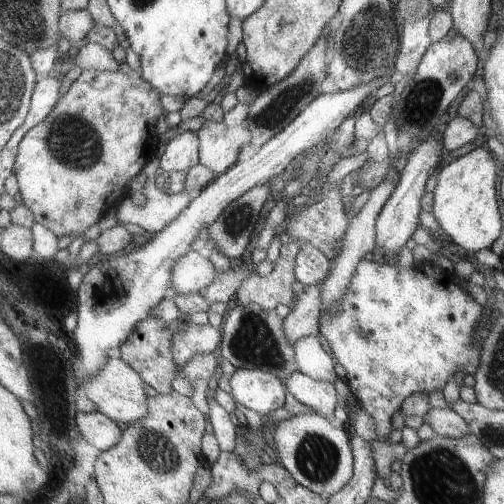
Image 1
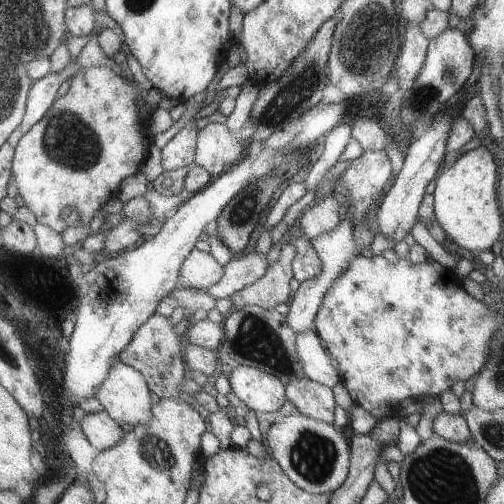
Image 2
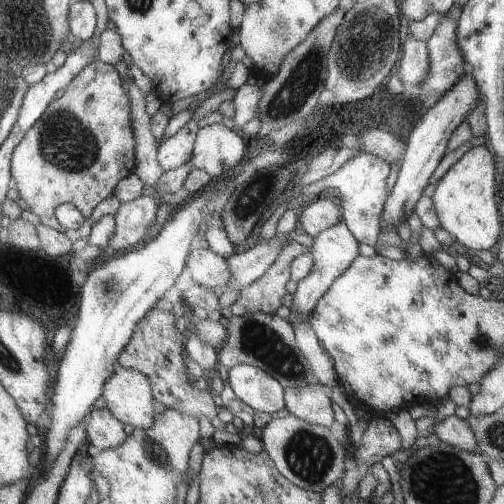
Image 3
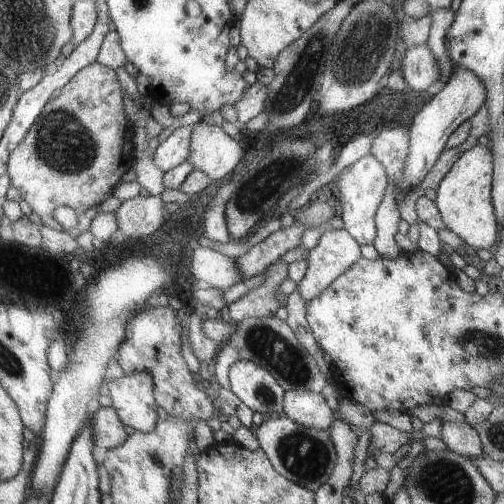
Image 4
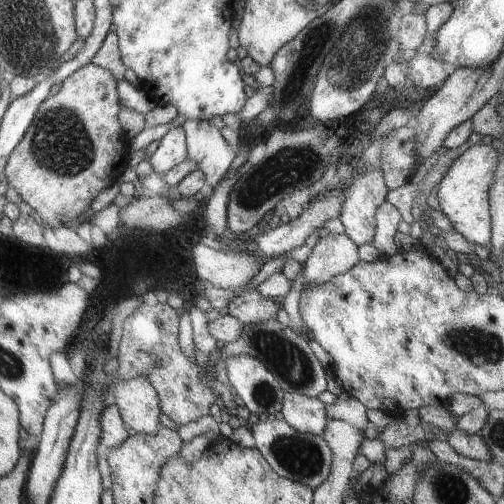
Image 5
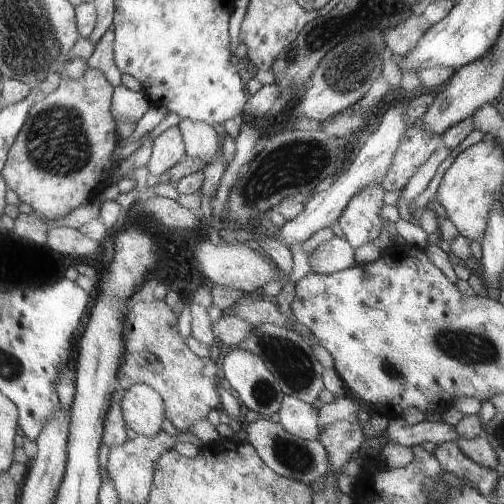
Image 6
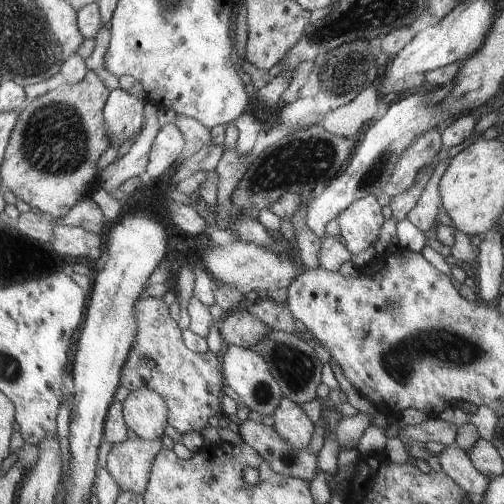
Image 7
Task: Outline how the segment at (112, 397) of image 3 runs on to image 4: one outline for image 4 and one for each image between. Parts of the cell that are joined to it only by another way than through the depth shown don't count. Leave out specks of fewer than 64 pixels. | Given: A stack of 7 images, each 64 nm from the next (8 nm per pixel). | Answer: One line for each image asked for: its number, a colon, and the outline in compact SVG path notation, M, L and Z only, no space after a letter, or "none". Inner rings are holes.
4: M125 374L109 382L109 400L121 422L135 432L153 432L159 422L155 378L151 374Z

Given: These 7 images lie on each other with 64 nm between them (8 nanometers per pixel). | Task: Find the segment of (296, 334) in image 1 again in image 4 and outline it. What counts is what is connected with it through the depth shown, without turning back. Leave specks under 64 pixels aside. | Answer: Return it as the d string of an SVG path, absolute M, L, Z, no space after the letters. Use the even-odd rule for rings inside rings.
M343 226L343 228L333 228L333 230L325 230L319 238L319 244L307 254L309 258L309 272L307 276L297 284L297 290L301 294L301 298L305 300L305 306L309 308L309 304L319 298L337 278L341 278L353 264L357 264L359 258L363 258L361 254L361 244L353 238L353 234Z

